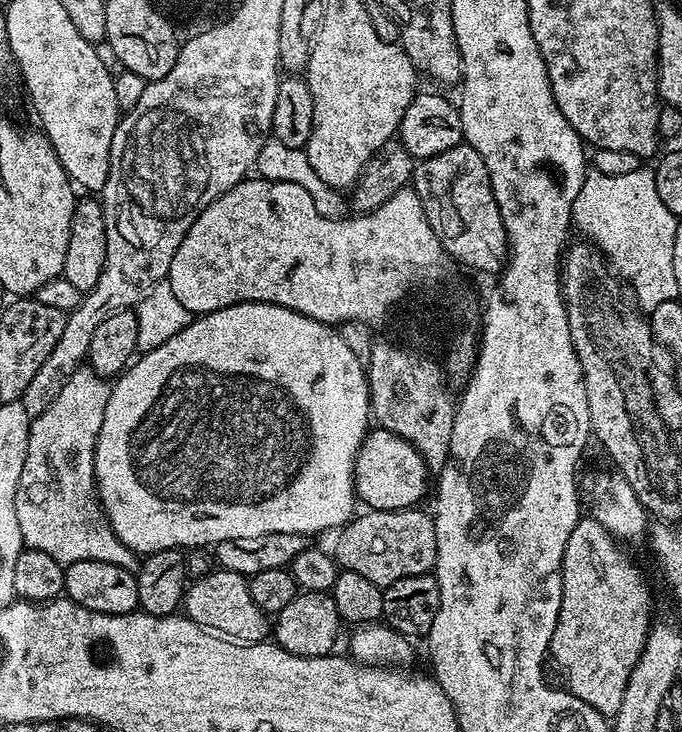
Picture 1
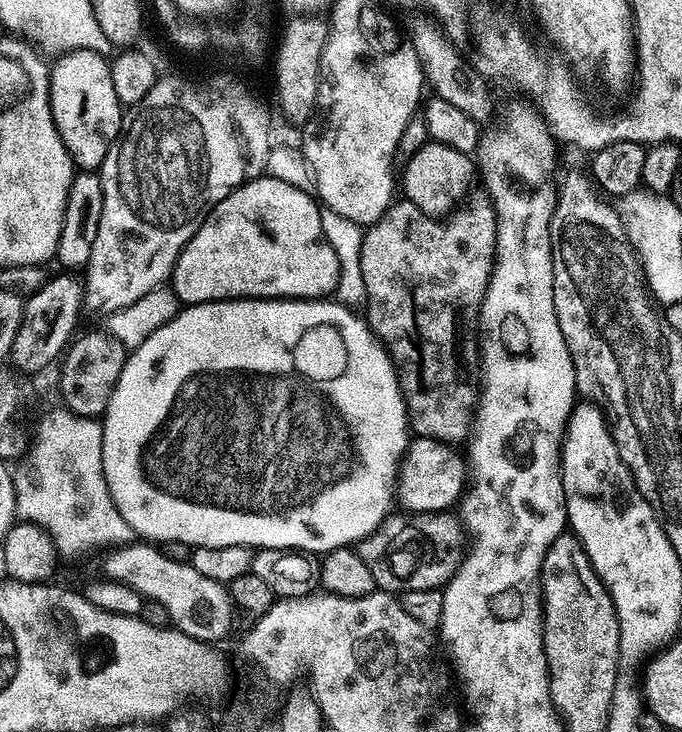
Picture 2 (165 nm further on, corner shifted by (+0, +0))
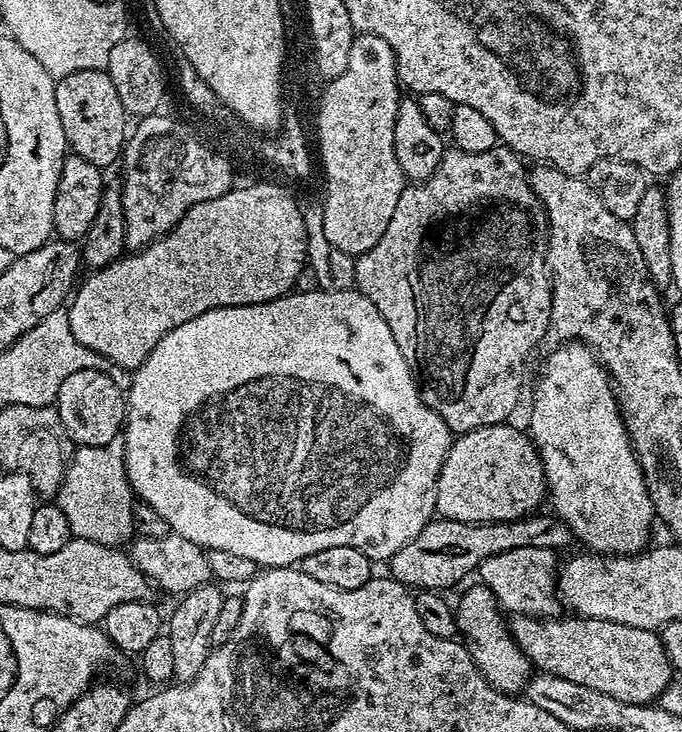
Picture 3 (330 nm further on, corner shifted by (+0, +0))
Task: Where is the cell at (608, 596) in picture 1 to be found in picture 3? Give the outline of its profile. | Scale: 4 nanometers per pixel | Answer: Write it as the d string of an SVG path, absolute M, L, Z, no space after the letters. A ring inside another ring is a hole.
M515 548L506 554L494 554L480 563L479 583L496 596L496 603L505 613L518 616L552 618L562 608L558 595L558 558L545 548Z

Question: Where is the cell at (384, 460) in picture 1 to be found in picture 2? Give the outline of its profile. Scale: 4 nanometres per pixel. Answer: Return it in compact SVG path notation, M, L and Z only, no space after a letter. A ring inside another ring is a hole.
M416 436L404 453L401 474L398 478L398 500L405 504L409 513L414 512L447 512L464 496L466 485L470 480L470 468L465 457L456 453L457 449L440 440L432 440L429 436Z

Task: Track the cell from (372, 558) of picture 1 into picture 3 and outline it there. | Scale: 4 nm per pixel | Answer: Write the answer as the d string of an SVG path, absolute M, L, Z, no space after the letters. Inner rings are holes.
M533 514L525 516L522 520L503 520L493 524L467 524L457 520L445 520L443 518L433 518L427 526L402 550L398 550L392 555L390 561L391 579L397 580L399 584L407 584L412 590L448 590L451 584L456 584L459 580L464 580L468 575L475 573L479 569L480 563L494 554L506 554L506 550L515 548L545 548L551 552L568 548L574 544L574 537L570 526L566 522L557 518L555 515L540 516Z

